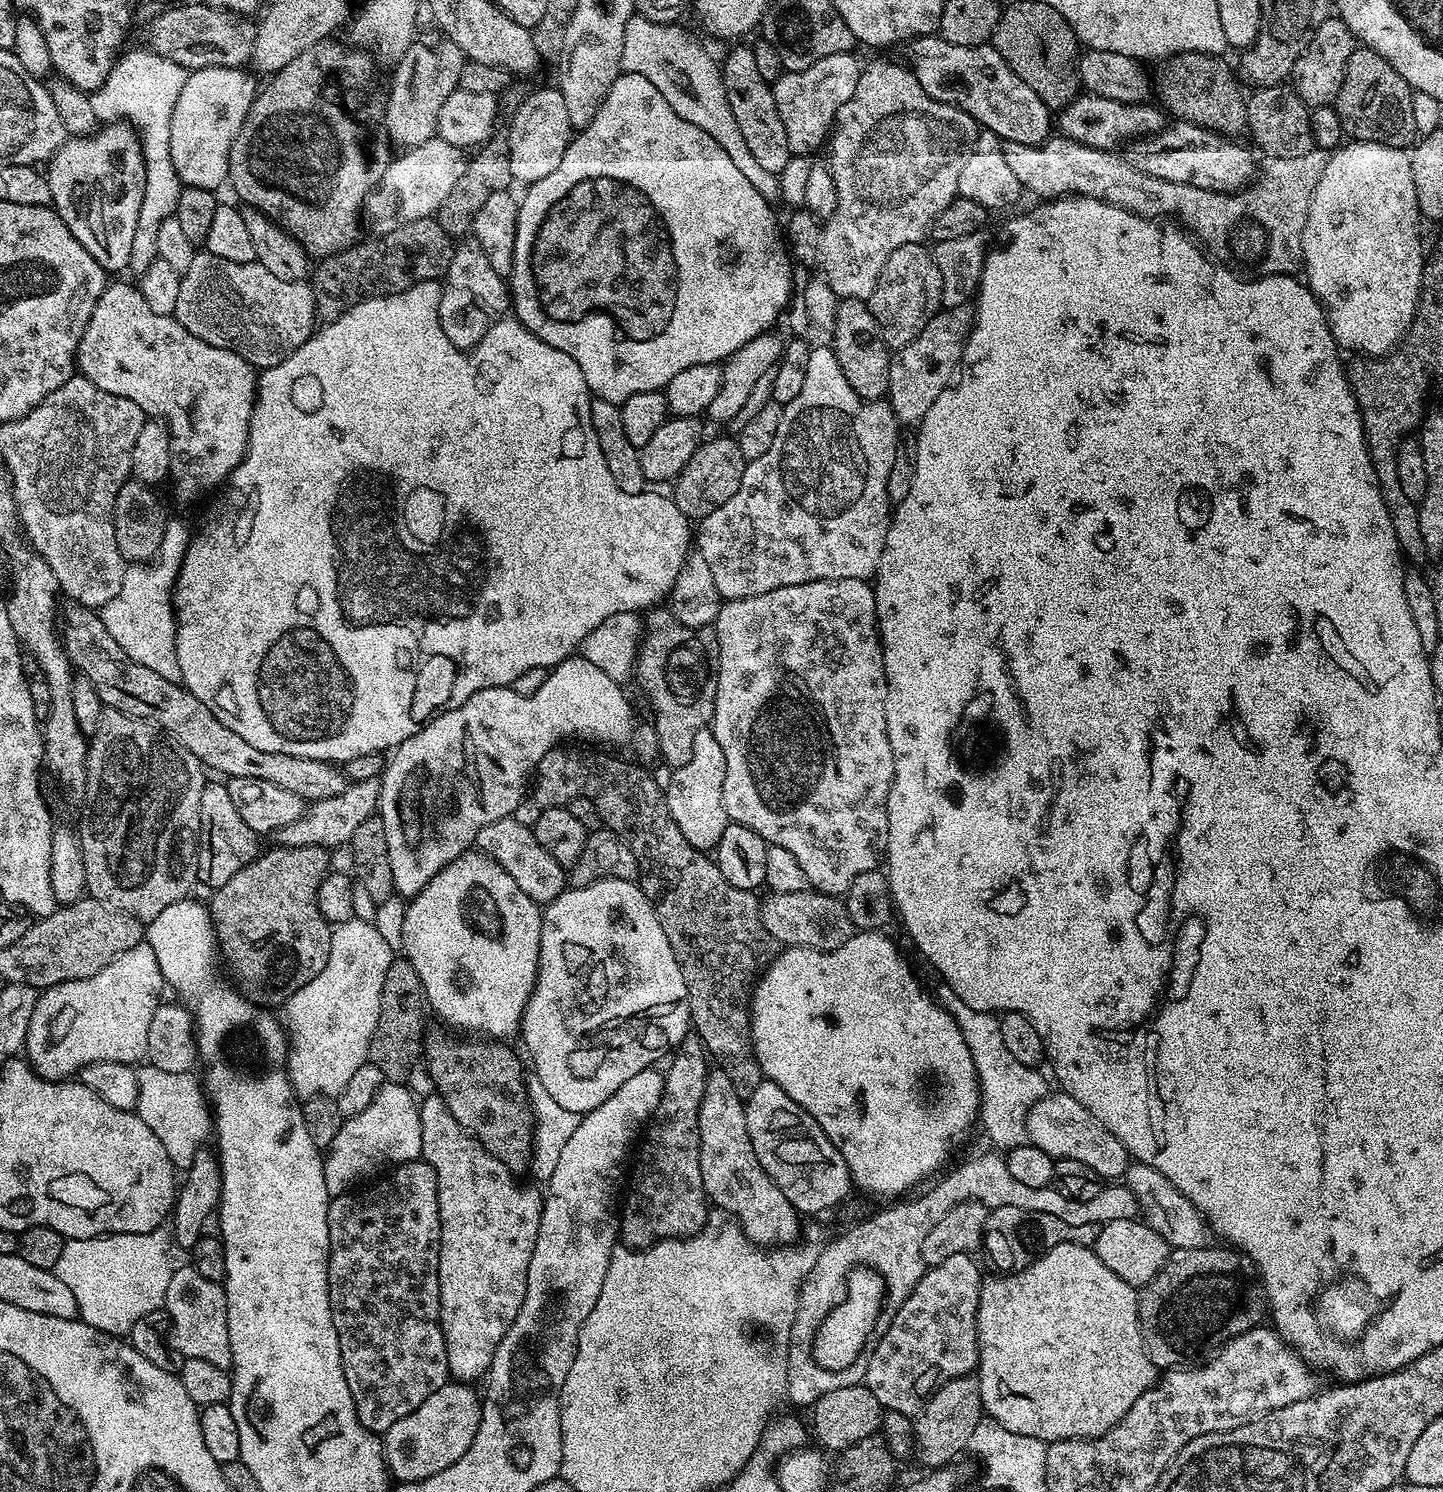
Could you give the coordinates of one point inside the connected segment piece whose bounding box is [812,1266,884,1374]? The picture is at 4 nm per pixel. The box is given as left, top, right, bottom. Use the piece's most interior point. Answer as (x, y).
(845, 1332)

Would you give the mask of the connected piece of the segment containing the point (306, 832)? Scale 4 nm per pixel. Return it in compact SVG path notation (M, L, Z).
M349 783L348 788L338 798L326 798L325 800L311 801L305 807L304 813L290 826L282 826L274 833L275 839L285 848L294 846L318 846L335 850L343 846L351 845L354 838L354 830L362 826L370 817L378 812L378 792L371 783L357 784Z

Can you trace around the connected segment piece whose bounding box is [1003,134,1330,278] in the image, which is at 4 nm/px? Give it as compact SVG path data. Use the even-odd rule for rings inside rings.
M1063 134L1053 135L1043 144L1007 142L1003 145L1003 149L1010 170L1018 177L1020 187L1025 193L1033 192L1034 195L1040 196L1036 198L1044 202L1061 196L1077 194L1092 196L1095 200L1105 200L1107 204L1125 208L1127 212L1132 212L1136 216L1175 218L1185 229L1190 230L1191 235L1206 249L1209 257L1215 258L1219 263L1227 264L1233 270L1251 274L1256 278L1291 276L1301 271L1304 262L1302 238L1308 221L1308 207L1312 201L1314 186L1318 186L1318 178L1322 178L1322 170L1326 170L1326 162L1330 155L1325 148L1314 146L1306 154L1298 154L1298 158L1269 159L1265 168L1263 165L1258 179L1249 184L1243 192L1211 192L1193 184L1175 184L1162 178L1154 178L1135 168L1121 155L1116 156L1118 154L1115 151L1091 148L1074 142Z

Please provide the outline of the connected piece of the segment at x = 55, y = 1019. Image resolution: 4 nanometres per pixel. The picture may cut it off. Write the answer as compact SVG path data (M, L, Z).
M147 942L126 950L126 954L118 954L114 962L90 978L67 980L43 989L36 997L24 1043L28 1063L43 1080L68 1080L80 1069L96 1062L139 1065L148 1054L150 1021L154 1019L154 1010L162 1003L163 996L160 995L163 992L166 992L164 975L158 966L158 958L154 958L154 950L150 950Z

